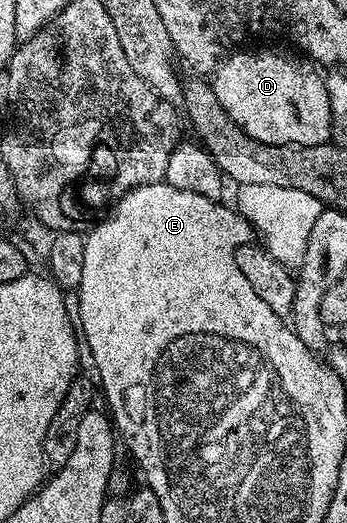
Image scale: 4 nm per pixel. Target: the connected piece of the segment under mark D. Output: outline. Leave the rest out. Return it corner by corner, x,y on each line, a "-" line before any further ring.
246,50
231,52
212,76
216,98
235,126
265,144
316,146
327,143
331,135
325,79
318,77
313,72
315,69
297,55
242,51

